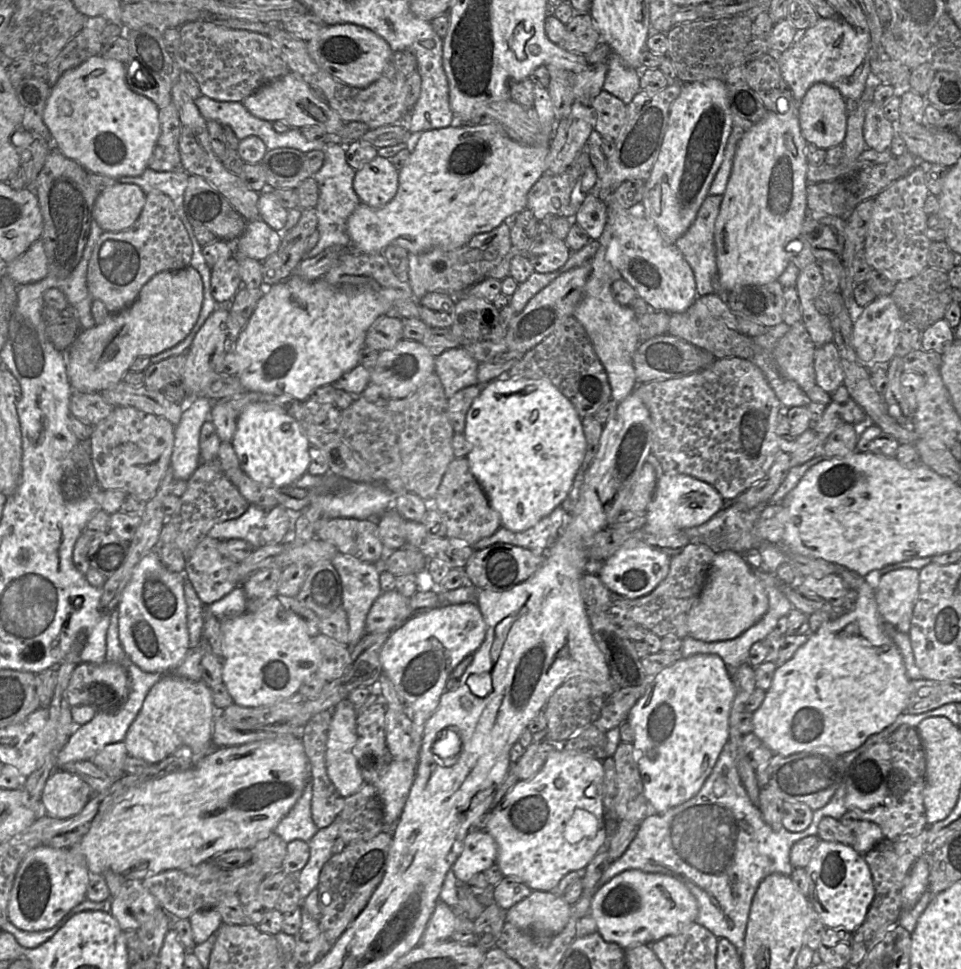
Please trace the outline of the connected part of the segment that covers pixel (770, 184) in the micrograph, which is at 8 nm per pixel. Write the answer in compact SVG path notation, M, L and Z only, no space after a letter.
M794 100L786 114L768 111L760 122L745 131L738 143L732 172L714 227L717 278L725 294L737 287L776 281L791 262L786 245L800 237L808 210L806 174L809 163L805 154L807 141L800 129L798 104Z

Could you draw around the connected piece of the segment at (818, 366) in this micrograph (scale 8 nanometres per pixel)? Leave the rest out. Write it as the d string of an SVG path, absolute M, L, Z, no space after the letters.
M834 343L817 347L814 353L816 385L827 393L833 393L844 382L840 355Z

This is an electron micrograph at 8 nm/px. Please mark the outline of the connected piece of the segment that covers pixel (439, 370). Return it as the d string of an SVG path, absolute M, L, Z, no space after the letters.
M461 346L447 349L434 359L434 373L438 375L447 399L465 387L480 385L478 366L479 362Z

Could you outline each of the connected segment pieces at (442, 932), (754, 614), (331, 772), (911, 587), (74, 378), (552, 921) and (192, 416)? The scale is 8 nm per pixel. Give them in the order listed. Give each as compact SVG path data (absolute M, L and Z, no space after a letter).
M439 900L420 943L436 943L450 939L454 931L456 916L461 914L463 911L459 905L451 908Z
M733 551L715 555L697 602L688 614L688 636L704 642L734 639L755 625L767 612L769 599L763 583L745 558Z
M347 697L336 704L332 709L332 719L326 743L326 772L329 780L343 799L356 793L365 783L355 756L356 716L354 706Z
M902 568L890 571L874 582L878 611L885 623L909 633L919 591L919 570Z
M191 267L163 271L141 288L135 301L100 324L81 330L66 351L66 369L73 391L97 393L116 385L139 356L154 356L183 341L194 327L203 303L203 281Z
M532 891L531 894L506 911L506 921L538 937L551 937L560 933L572 915L572 906L555 891Z
M207 397L187 399L180 404L183 414L174 428L174 448L171 467L174 479L189 480L201 464L200 431L203 423L210 419L213 402Z

